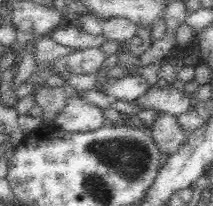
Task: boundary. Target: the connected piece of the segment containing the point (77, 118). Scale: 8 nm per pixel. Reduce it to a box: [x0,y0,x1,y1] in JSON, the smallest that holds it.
[54,93,104,132]

